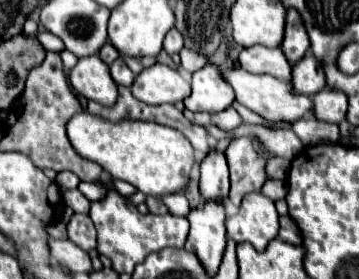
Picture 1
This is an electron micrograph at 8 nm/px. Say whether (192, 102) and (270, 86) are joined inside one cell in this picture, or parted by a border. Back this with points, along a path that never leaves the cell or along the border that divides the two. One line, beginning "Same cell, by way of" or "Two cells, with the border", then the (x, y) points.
Two cells, with the border (222, 68), (222, 75), (226, 78), (226, 81), (229, 81), (230, 85), (232, 85), (232, 87), (234, 88), (235, 99)

